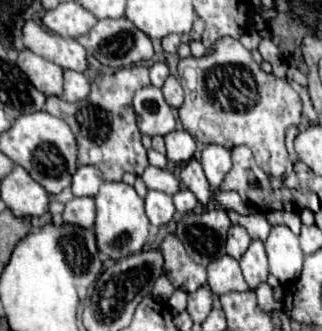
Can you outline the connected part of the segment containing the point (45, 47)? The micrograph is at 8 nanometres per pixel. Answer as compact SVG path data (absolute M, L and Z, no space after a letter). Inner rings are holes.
M27 22L23 26L23 42L31 52L65 70L85 72L89 68L89 56L75 38L61 38L35 22Z

